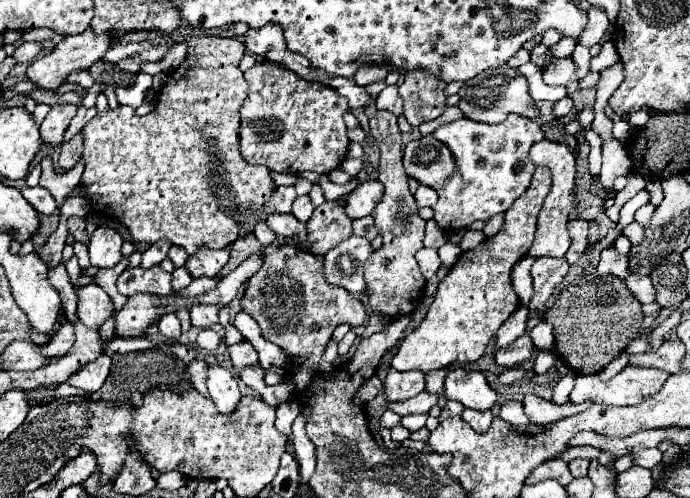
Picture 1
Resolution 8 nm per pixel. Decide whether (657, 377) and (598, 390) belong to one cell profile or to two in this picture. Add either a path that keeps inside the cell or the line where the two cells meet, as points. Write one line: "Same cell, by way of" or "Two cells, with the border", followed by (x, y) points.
Same cell, by way of (600, 391)

